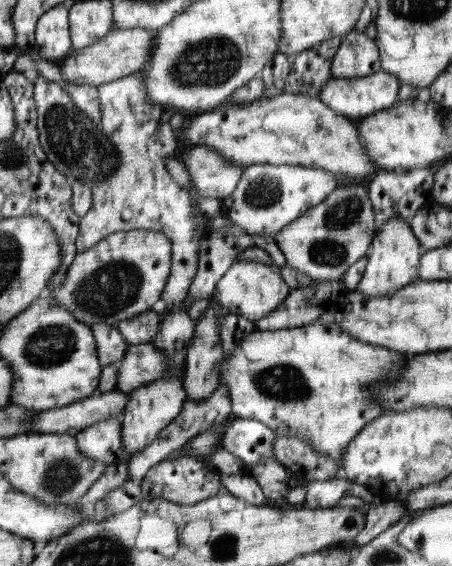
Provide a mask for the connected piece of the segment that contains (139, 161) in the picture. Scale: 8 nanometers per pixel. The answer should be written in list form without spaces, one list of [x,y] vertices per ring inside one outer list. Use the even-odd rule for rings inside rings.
[[[141,73],[117,79],[97,87],[101,105],[102,128],[111,139],[121,168],[93,184],[91,209],[80,220],[76,238],[77,252],[95,246],[102,238],[119,231],[133,229],[166,233],[173,242],[170,279],[160,305],[181,302],[198,272],[198,254],[206,230],[198,225],[189,193],[169,175],[165,161],[179,146],[169,129],[169,106],[156,105],[148,99],[148,86]]]

